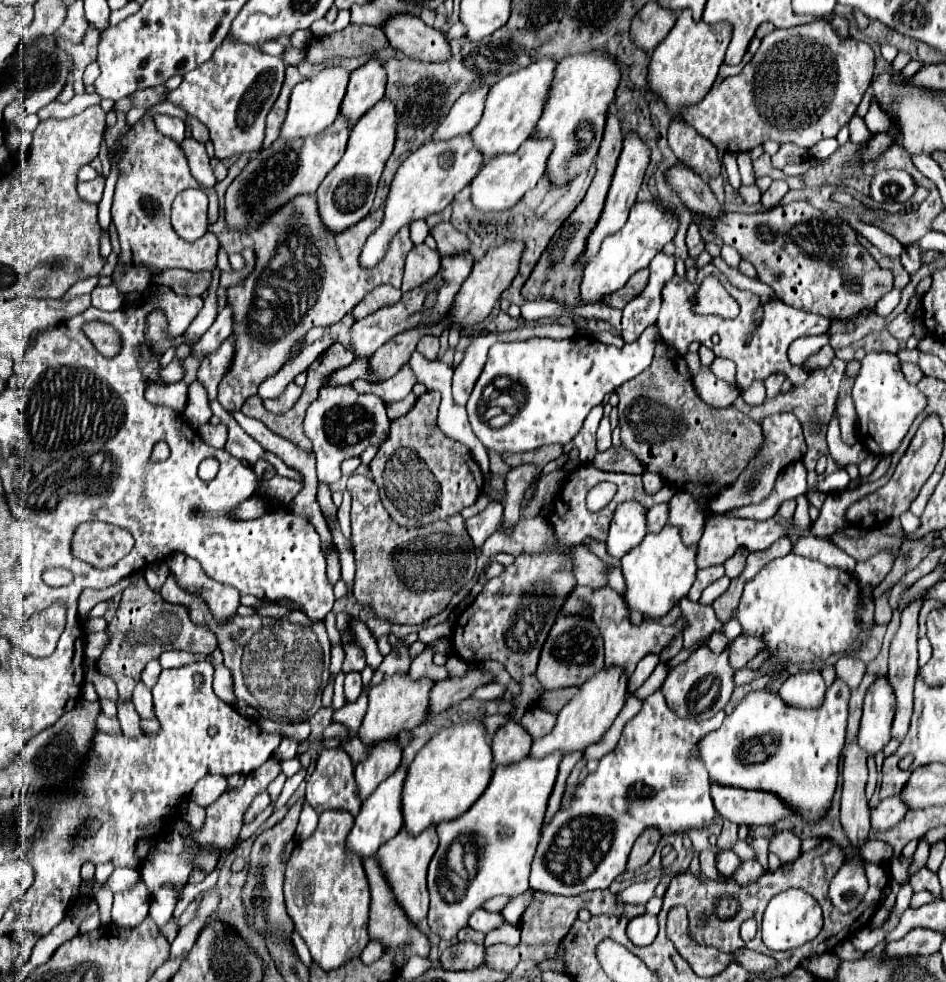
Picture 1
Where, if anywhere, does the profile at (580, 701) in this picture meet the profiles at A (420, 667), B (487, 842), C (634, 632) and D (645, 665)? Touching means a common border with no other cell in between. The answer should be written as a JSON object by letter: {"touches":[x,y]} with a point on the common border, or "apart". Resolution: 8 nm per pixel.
{"A":"apart","B":{"touches":[546,755]},"C":{"touches":[619,667]},"D":{"touches":[626,685]}}

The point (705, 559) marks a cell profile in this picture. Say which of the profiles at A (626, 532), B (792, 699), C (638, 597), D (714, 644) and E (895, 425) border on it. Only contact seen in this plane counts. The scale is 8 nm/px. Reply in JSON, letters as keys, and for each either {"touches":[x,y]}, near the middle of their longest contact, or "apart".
{"A":"apart","B":"apart","C":{"touches":[695,556]},"D":"apart","E":"apart"}

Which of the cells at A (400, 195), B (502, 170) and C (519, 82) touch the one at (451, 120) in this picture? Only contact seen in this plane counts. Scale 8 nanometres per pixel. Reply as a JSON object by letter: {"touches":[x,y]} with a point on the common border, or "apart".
{"A":{"touches":[448,139]},"B":"apart","C":{"touches":[482,111]}}

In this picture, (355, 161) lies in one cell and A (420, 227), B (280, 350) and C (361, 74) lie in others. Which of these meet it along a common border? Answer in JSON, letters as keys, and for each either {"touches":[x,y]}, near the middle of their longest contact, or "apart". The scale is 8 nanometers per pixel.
{"A":"apart","B":{"touches":[326,227]},"C":{"touches":[366,111]}}

